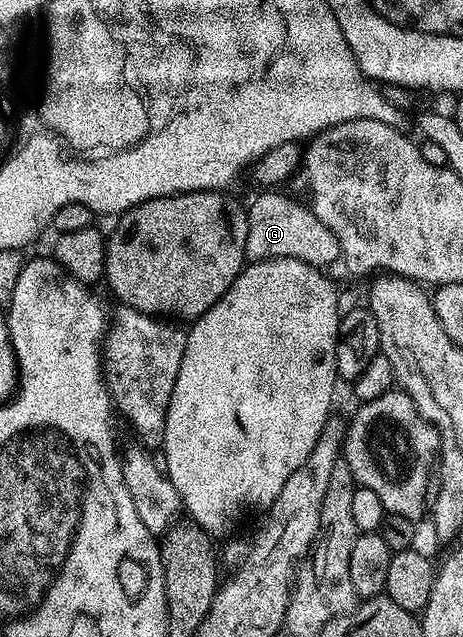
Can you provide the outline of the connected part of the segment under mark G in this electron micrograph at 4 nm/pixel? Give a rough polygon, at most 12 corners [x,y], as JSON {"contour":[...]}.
{"contour":[[278,190],[248,204],[247,261],[337,265],[336,234]]}

